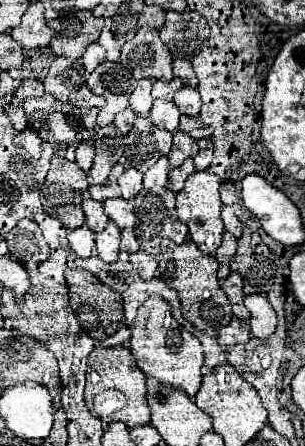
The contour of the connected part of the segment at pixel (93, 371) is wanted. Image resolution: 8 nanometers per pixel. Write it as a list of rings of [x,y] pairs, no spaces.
[[[98,347],[88,355],[88,371],[86,371],[86,407],[98,417],[102,423],[122,421],[126,427],[146,425],[150,421],[150,409],[144,401],[146,395],[146,375],[134,363],[134,357],[128,347]]]

